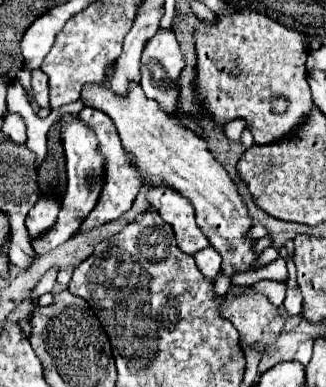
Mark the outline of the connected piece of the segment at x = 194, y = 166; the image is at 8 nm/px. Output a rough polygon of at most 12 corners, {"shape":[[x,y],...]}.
{"shape":[[103,83],[81,101],[113,119],[143,181],[195,207],[223,271],[251,269],[247,205],[205,141]]}

